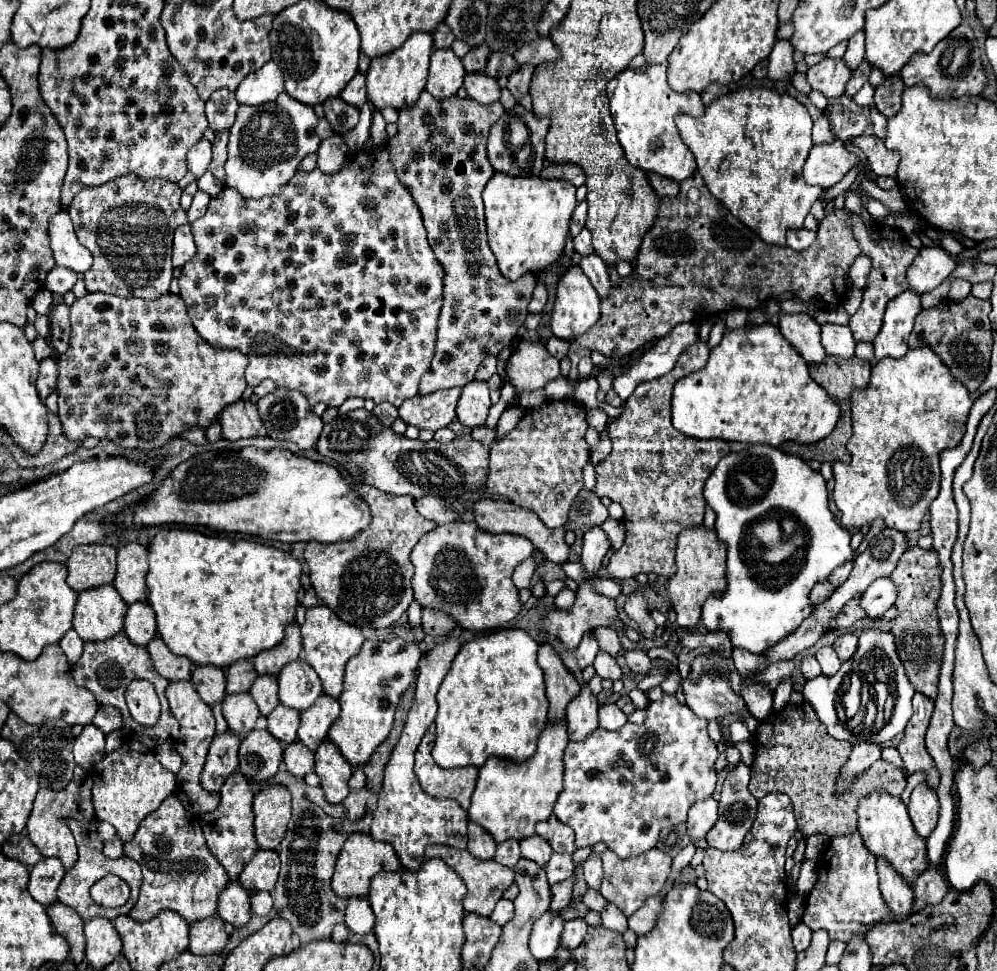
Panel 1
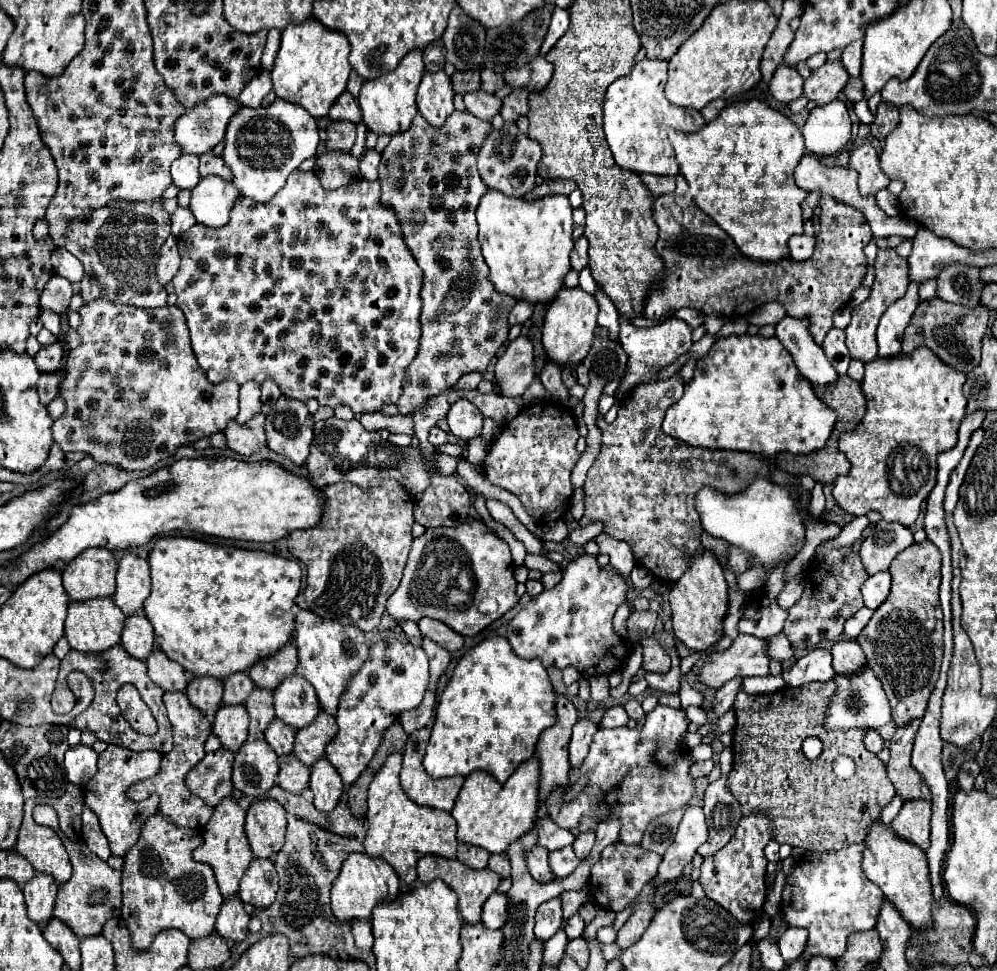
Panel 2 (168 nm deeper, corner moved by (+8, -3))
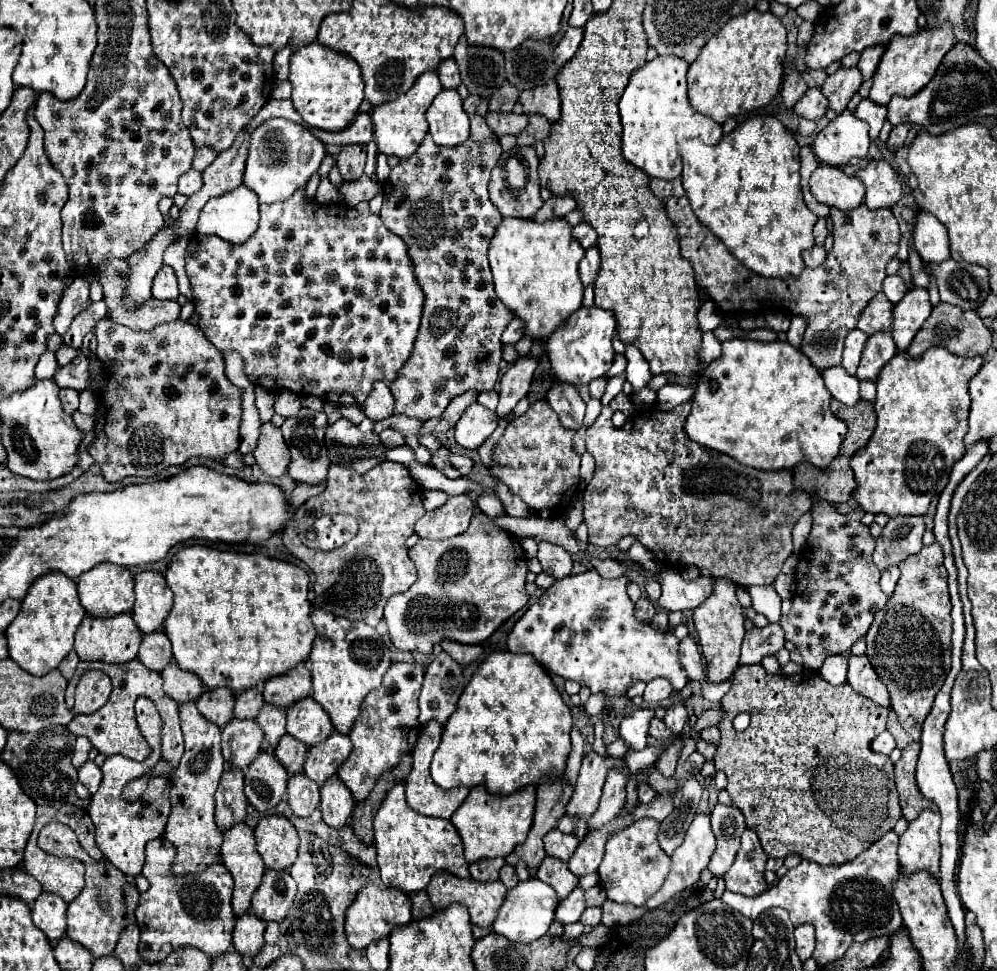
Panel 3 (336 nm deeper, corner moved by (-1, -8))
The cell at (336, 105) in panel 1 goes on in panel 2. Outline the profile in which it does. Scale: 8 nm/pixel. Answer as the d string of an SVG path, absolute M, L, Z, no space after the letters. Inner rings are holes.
M330 122L326 128L326 148L328 150L344 150L348 152L354 146L356 124L354 122Z

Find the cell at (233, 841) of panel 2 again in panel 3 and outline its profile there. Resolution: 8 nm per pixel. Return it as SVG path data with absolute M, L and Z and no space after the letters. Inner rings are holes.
M237 823L223 833L221 861L235 879L233 911L237 917L241 917L249 911L251 897L261 885L261 879L267 871L261 855L255 849L251 827L247 827L245 823Z

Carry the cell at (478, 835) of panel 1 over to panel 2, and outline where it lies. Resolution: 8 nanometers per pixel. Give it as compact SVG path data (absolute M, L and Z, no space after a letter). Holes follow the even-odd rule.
M460 842L458 846L458 860L474 870L482 870L488 866L488 858L490 858L490 852L484 850L484 848L478 848L478 846L472 846L472 844L466 844L466 842Z

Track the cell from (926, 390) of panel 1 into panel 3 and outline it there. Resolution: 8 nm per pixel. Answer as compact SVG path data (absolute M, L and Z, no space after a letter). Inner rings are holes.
M931 347L925 355L913 359L907 353L897 353L881 371L877 379L877 427L867 447L851 457L851 469L855 473L857 489L853 493L855 501L865 513L885 513L889 517L897 515L925 515L933 493L941 493L949 481L949 473L955 461L965 455L963 437L969 429L969 381L981 369L981 357L959 357L943 347Z

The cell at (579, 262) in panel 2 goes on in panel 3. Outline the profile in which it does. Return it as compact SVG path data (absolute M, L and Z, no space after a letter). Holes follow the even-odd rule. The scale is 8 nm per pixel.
M591 247L585 251L585 257L581 259L579 263L579 277L581 277L581 283L587 287L587 285L593 285L595 277L599 273L599 249L597 247Z

